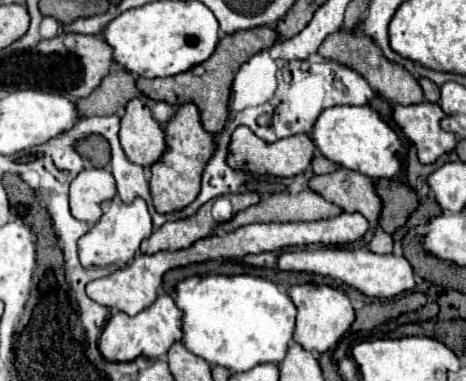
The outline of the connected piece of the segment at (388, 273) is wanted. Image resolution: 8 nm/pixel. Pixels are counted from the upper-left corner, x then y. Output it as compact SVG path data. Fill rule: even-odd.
M320 247L320 249L300 249L292 253L282 253L276 259L276 267L282 271L304 271L304 273L318 273L328 275L332 279L340 279L342 283L358 289L368 297L396 297L404 291L414 289L414 273L410 263L404 257L394 255L376 255L368 249Z

